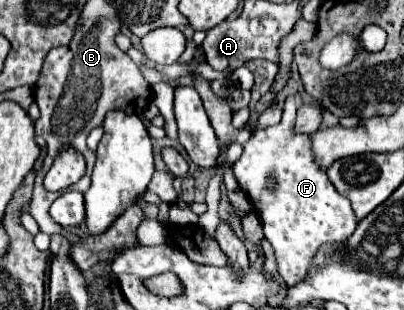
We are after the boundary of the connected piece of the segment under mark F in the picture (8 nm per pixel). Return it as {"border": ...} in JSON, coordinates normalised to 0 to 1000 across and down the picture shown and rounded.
{"border":[[[718,306],[703,339],[698,390],[634,423],[574,545],[589,603],[629,655],[653,758],[678,803],[688,881],[713,919],[733,919],[752,900],[792,790],[812,777],[851,784],[886,726],[866,648],[827,610],[807,552],[782,519],[767,435],[728,423],[733,352],[728,313]]]}

